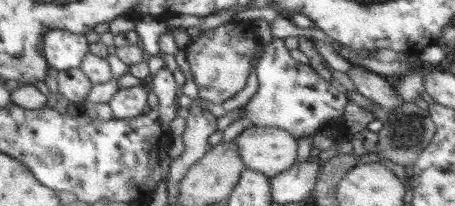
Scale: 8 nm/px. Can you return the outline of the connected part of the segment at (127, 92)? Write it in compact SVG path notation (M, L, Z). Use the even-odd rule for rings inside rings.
M137 85L130 88L119 88L108 104L113 115L119 119L134 118L148 109L147 98L150 91Z

